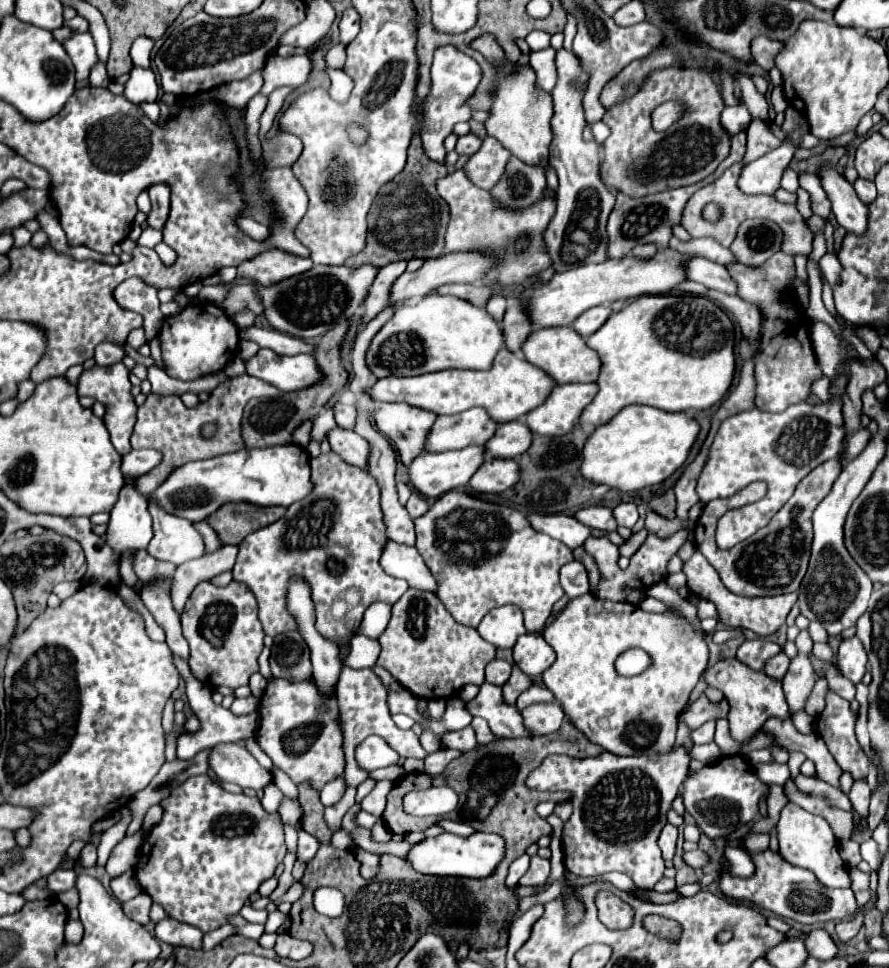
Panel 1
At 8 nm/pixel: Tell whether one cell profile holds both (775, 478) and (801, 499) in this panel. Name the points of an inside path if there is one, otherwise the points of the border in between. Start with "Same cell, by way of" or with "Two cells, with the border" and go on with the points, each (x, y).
Two cells, with the border (756, 533), (772, 521), (777, 511), (791, 498), (797, 485), (815, 467), (829, 459), (837, 458)

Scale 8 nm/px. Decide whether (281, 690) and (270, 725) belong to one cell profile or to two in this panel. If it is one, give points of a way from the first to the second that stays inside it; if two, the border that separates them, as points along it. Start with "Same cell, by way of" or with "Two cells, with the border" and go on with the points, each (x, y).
Same cell, by way of (282, 710)

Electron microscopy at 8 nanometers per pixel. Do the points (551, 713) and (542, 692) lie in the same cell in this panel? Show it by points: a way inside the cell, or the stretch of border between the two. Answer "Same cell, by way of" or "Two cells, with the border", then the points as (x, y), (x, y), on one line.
Two cells, with the border (521, 712), (523, 711), (523, 709), (526, 709), (527, 707), (536, 704), (547, 704), (550, 702), (556, 702)

